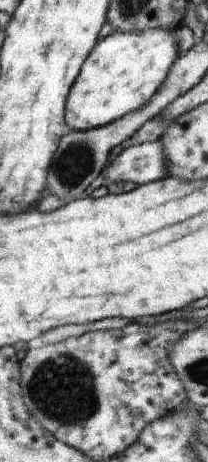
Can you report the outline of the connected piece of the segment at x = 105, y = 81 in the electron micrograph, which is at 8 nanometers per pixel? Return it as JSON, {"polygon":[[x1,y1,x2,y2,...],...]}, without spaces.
{"polygon":[[174,31,114,32,106,36,90,52,66,96,66,126,70,130,89,131,144,108,162,88,178,56]]}

